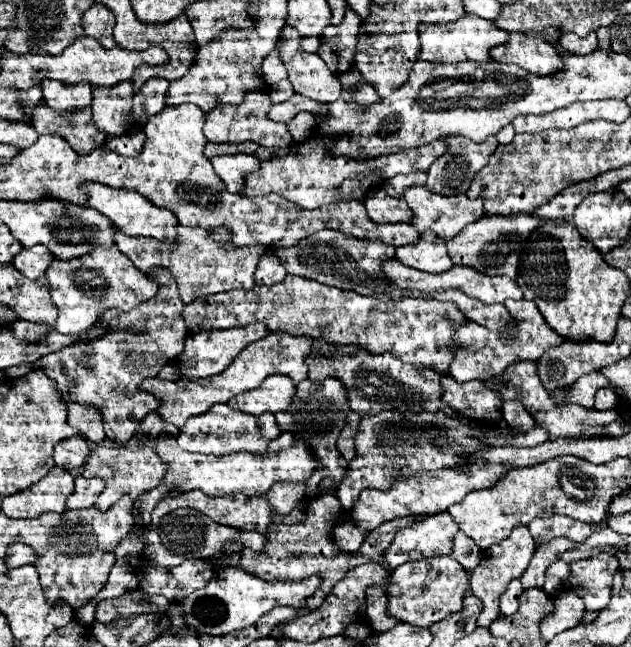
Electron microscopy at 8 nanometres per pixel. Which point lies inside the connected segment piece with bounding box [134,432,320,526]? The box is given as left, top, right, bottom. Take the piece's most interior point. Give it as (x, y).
(245, 472)

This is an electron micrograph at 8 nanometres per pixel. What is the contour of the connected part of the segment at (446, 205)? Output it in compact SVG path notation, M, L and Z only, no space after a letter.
M414 186L414 188L406 188L406 202L410 206L410 210L414 212L412 216L412 226L418 232L424 230L432 230L436 236L450 240L454 238L466 224L472 224L476 220L480 220L484 216L484 200L474 198L470 200L466 194L456 194L456 196L440 196L430 192L424 186Z

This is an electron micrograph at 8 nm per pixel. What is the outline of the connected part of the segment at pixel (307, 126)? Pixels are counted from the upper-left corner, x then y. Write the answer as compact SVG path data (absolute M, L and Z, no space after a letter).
M300 112L300 114L288 124L294 142L302 142L302 140L306 140L306 138L312 134L314 126L316 126L316 120L314 120L314 116L308 114L308 112Z

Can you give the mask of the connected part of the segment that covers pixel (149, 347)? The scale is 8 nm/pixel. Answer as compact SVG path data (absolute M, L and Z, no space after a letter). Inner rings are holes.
M154 268L152 280L160 284L160 290L148 302L142 302L132 312L106 310L100 324L108 326L110 332L92 342L80 342L62 348L60 352L48 354L40 358L40 364L48 378L58 382L58 388L64 394L64 402L78 402L86 406L102 408L102 422L106 430L106 438L116 444L126 444L136 436L138 424L142 418L156 410L158 400L146 392L140 392L138 386L142 380L150 376L158 376L158 372L172 362L184 350L184 340L188 328L182 320L182 300L178 296L176 282L166 268ZM132 330L142 330L134 334Z

